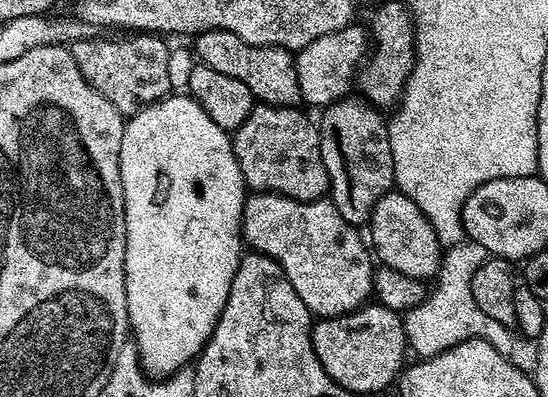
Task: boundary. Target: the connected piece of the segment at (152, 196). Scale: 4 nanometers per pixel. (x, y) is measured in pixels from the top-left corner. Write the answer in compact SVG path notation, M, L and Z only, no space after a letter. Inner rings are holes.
M169 95L153 105L147 105L142 111L131 114L125 120L122 131L122 151L120 152L120 174L122 175L122 195L124 196L124 218L126 219L126 259L124 260L124 282L126 283L126 311L131 340L140 352L140 363L144 372L153 379L163 379L169 373L176 373L182 368L191 366L203 351L205 343L210 339L218 319L222 315L222 307L226 307L226 299L230 295L230 283L234 283L234 275L240 266L242 256L242 230L244 228L244 203L246 186L238 159L232 150L233 138L210 115L202 111L202 107L191 95L176 97Z

